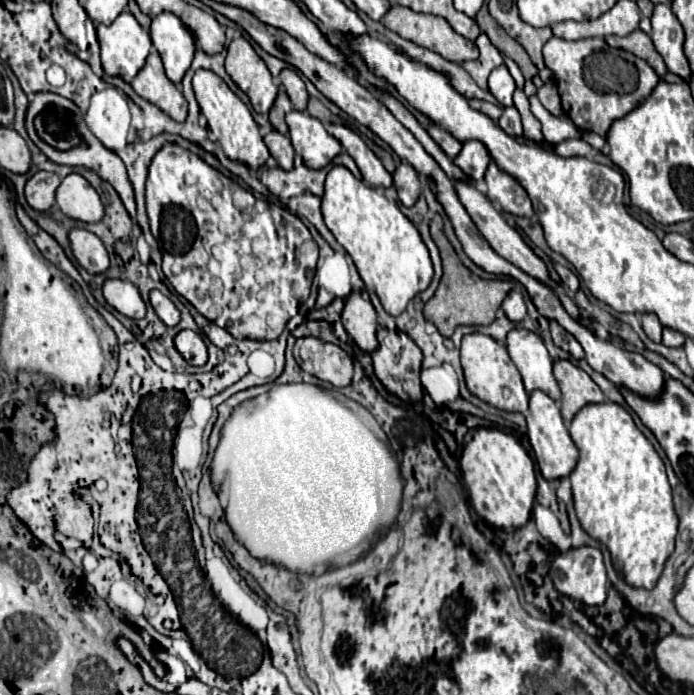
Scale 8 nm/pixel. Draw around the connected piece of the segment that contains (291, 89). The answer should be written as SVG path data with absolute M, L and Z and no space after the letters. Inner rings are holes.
M282 69L280 73L280 81L286 87L286 93L294 105L294 109L298 111L306 111L308 105L308 91L304 87L304 81L300 79L300 75L294 69Z

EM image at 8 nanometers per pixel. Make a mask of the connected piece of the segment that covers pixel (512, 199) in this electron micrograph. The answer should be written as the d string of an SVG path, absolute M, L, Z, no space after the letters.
M496 163L488 165L484 181L486 181L488 197L496 199L504 211L520 217L534 217L532 201L526 189L522 189L522 185L506 171L502 171Z

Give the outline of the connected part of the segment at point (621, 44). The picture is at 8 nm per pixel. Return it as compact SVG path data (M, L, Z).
M636 29L634 33L630 33L630 35L626 35L626 37L608 35L608 37L606 37L606 43L608 43L610 47L624 49L624 51L634 53L636 57L644 59L660 77L666 73L666 65L664 65L662 57L656 53L656 49L654 49L654 45L652 45L652 39L650 39L644 31Z

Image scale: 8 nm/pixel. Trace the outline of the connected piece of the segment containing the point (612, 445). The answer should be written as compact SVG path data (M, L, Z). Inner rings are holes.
M612 401L584 405L570 423L580 459L570 473L574 509L590 537L604 543L628 585L652 589L666 557L674 551L678 519L664 461L634 425L630 413Z

